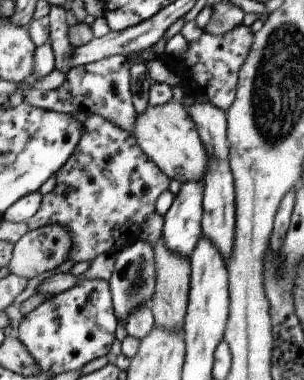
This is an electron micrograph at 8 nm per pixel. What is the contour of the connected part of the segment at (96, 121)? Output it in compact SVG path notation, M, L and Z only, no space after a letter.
M88 114L83 120L74 153L54 177L55 187L42 195L39 208L27 219L26 225L29 231L50 224L58 224L66 228L71 241L66 260L74 264L90 263L100 253L114 255L122 248L136 242L142 222L149 213L154 212L154 201L168 187L169 182L162 170L158 169L145 153L142 153L132 134L98 114Z

